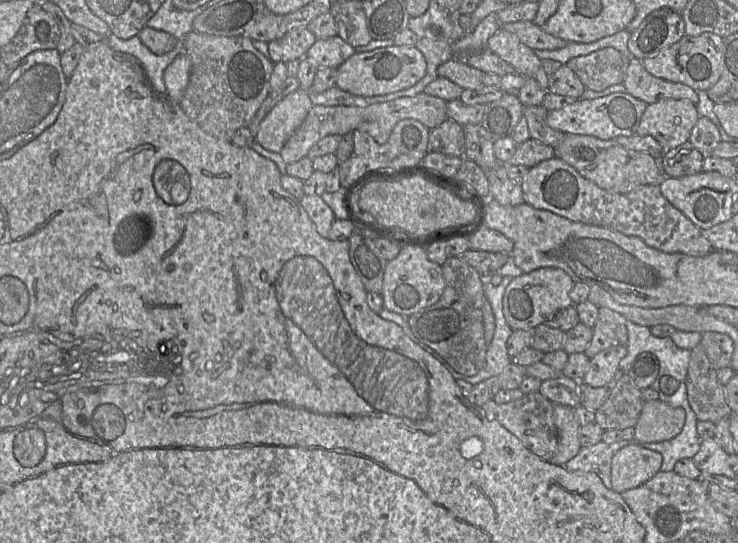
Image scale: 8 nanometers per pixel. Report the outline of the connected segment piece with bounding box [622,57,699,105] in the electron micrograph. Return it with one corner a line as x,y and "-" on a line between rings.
631,57
622,83
625,92
652,104
662,99
688,100
695,105
699,101
697,92
691,87
655,77
647,72
642,61

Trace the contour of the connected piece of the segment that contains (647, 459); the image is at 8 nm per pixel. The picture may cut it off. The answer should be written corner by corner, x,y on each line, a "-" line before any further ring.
640,445
618,450
611,461
611,489
623,493
636,488
661,471
662,456

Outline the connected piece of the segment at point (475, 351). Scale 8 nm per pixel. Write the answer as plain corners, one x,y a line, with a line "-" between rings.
448,257
441,266
445,289
440,299
409,317
413,334
438,353
457,373
474,376
485,366
487,343
483,326
484,286
480,274
461,257

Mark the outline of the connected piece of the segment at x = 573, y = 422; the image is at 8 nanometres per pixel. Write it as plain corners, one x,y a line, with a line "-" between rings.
554,404
553,416
558,433
558,448
550,462
557,466
563,466
574,458
582,447
578,437
581,426
576,418
574,408

